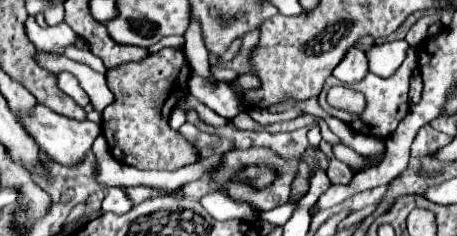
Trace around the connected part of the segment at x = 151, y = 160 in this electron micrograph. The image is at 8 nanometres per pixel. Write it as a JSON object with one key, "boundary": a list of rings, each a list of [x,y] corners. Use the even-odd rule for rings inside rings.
{"boundary":[[[165,47],[155,55],[147,55],[141,61],[135,63],[123,63],[119,67],[107,69],[105,79],[107,87],[115,95],[115,101],[105,107],[101,129],[109,145],[109,153],[115,161],[123,165],[131,165],[137,169],[159,169],[159,171],[177,171],[185,165],[199,161],[199,151],[193,143],[189,143],[179,131],[171,131],[169,127],[169,115],[175,109],[175,105],[187,97],[189,87],[187,81],[191,77],[191,67],[187,63],[183,47]]]}

